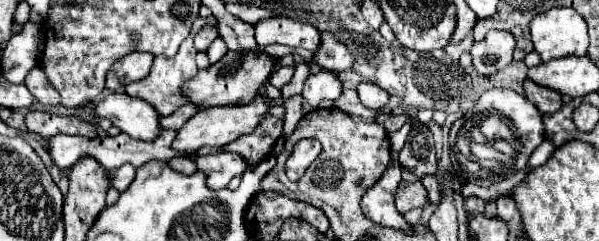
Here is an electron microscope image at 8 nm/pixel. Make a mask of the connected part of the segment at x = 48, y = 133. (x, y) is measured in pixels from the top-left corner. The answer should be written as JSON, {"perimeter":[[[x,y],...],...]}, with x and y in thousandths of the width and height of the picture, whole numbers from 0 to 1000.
{"perimeter":[[[48,465],[42,481],[45,539],[55,556],[65,556],[68,573],[82,581],[95,556],[122,556],[122,564],[142,564],[142,573],[162,573],[162,531],[129,481],[95,481],[85,465]]]}

